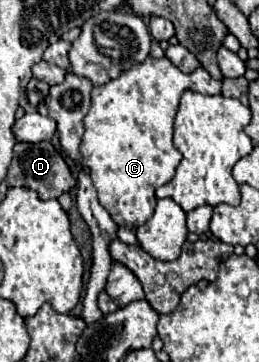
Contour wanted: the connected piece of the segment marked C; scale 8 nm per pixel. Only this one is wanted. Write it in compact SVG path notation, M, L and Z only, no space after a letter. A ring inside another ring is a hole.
M148 57L142 65L124 71L118 79L92 89L92 105L84 119L86 133L80 147L82 163L90 169L102 207L120 227L134 229L146 223L154 213L154 191L174 177L182 153L172 145L172 125L180 95L186 89L218 95L222 81L212 79L202 67L186 75L166 57Z

